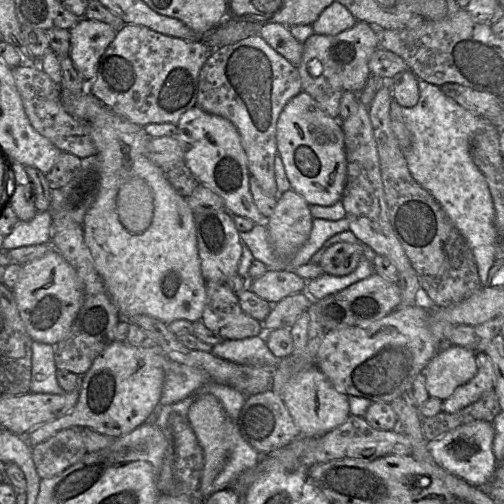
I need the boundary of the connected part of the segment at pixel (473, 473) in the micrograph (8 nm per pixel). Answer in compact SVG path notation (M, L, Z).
M477 420L458 426L440 438L429 441L427 449L434 461L450 474L477 488L487 487L499 465L493 452L494 435L492 422Z

